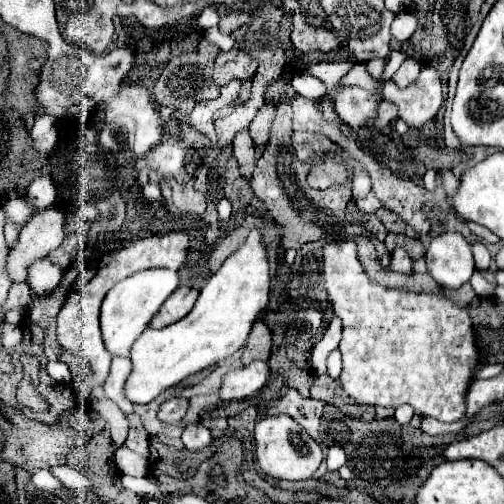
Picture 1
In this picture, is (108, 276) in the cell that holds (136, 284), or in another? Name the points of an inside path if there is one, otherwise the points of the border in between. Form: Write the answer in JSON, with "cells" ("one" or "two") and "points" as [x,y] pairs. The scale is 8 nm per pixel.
{"cells":"two","points":[[112,356],[112,353],[109,353],[105,347],[100,328],[100,310],[106,294],[119,281],[145,269],[167,268],[178,270]]}

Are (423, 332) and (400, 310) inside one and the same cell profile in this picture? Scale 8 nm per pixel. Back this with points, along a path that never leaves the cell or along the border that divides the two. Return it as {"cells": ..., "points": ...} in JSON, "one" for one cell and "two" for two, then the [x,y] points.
{"cells":"one","points":[[423,330]]}

